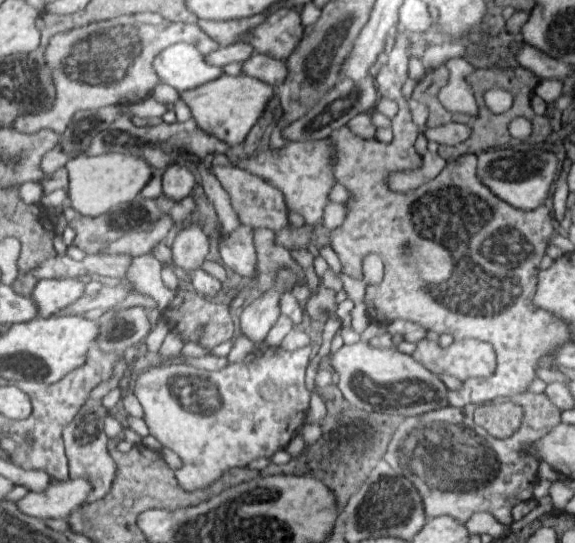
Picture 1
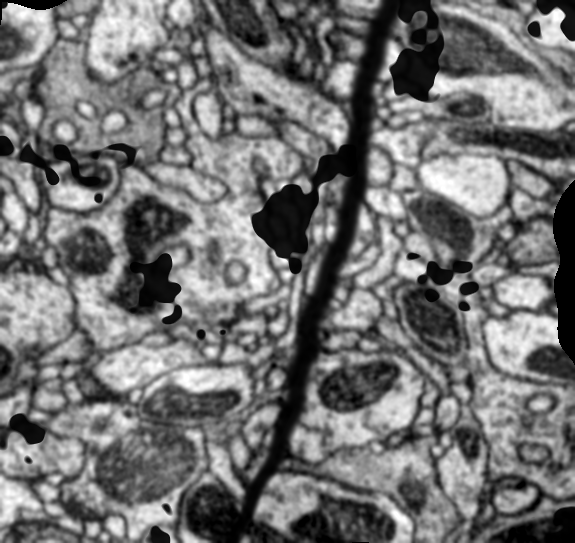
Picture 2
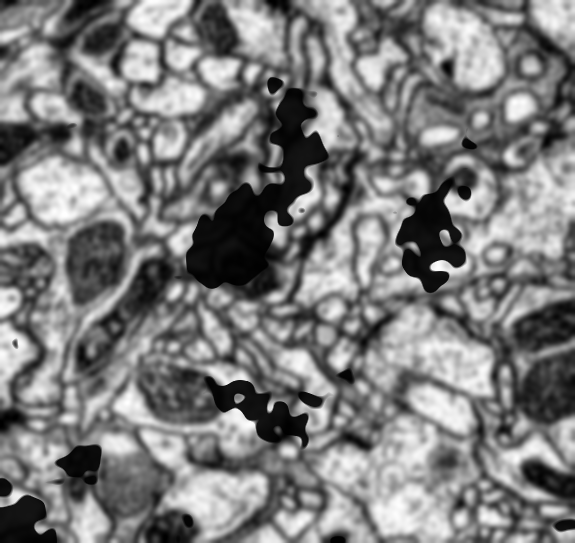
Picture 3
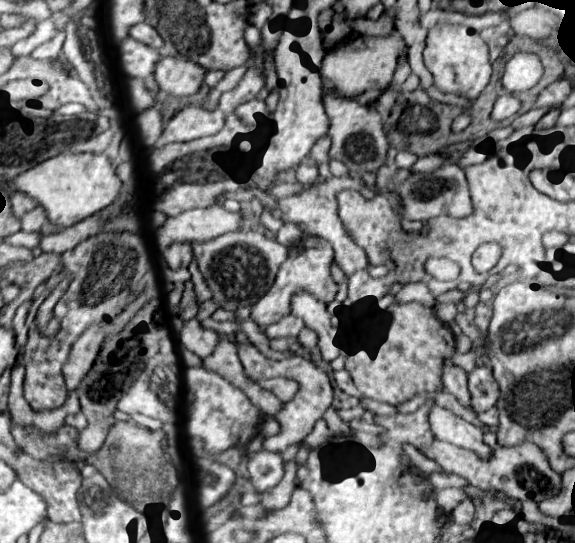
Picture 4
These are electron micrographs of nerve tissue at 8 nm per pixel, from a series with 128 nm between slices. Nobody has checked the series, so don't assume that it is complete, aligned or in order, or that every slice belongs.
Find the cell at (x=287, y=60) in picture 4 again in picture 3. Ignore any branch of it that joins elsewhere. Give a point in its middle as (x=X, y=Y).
(x=329, y=131)

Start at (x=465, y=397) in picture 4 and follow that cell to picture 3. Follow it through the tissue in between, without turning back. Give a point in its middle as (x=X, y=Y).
(x=534, y=472)

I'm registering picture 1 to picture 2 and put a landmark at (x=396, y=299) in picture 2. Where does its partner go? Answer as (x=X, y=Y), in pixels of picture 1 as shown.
(x=156, y=305)

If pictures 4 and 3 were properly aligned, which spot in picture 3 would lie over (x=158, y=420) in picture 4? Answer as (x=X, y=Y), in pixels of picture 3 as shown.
(x=136, y=423)

